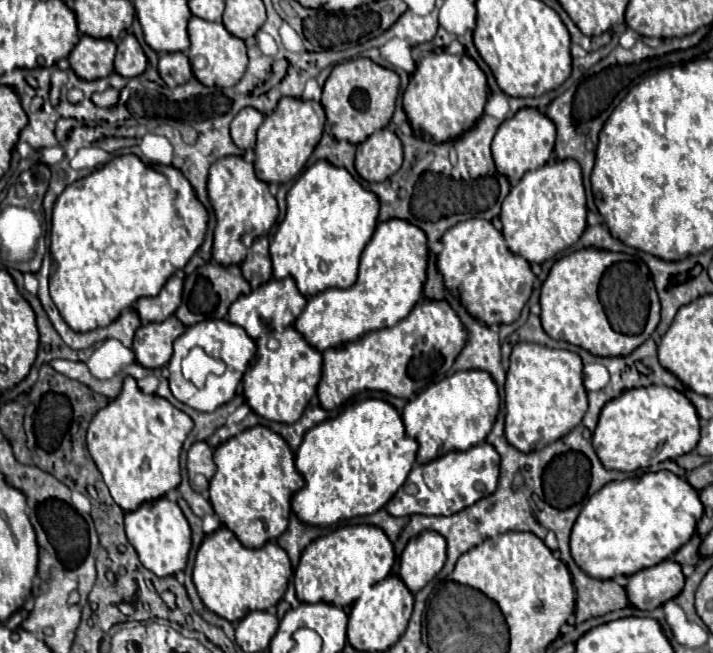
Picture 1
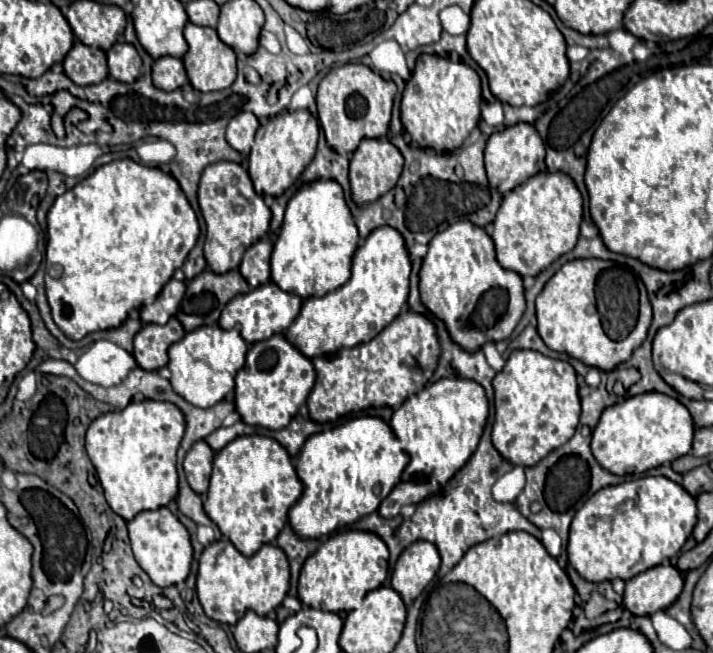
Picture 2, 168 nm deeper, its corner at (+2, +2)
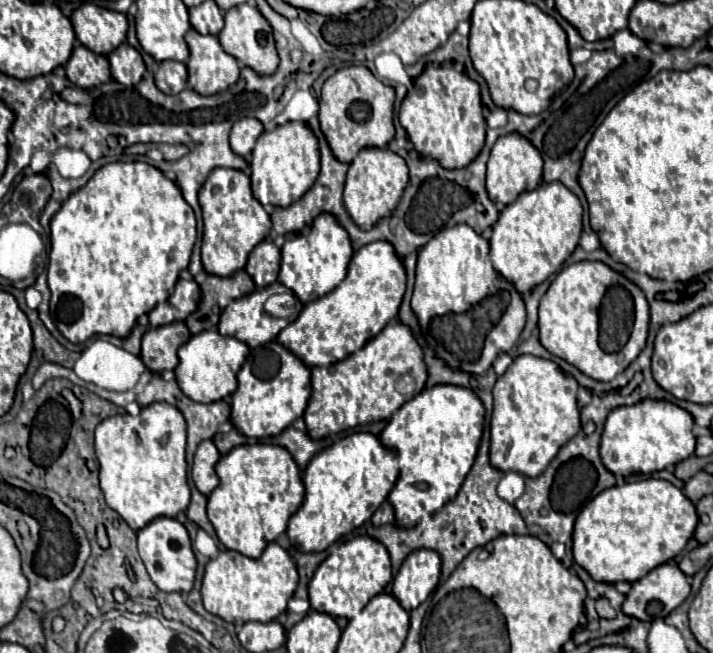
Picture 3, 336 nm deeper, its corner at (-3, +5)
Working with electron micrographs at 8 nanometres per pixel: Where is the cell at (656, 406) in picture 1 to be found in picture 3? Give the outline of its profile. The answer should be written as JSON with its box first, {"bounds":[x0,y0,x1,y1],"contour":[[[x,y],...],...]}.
{"bounds":[600,399,696,475],"contour":[[[644,399],[630,407],[616,407],[604,425],[600,457],[614,475],[650,475],[668,465],[676,465],[694,453],[696,437],[692,435],[692,415],[668,401]]]}

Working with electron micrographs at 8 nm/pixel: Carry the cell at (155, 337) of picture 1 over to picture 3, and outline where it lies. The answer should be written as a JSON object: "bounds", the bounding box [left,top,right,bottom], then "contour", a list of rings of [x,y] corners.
{"bounds":[142,323,190,373],"contour":[[[170,323],[166,327],[148,329],[142,337],[142,363],[152,373],[172,371],[178,365],[178,347],[190,339],[190,331],[184,323]]]}

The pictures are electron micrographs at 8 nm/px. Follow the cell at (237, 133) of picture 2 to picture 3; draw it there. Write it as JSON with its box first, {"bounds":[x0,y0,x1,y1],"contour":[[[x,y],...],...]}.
{"bounds":[230,117,264,157],"contour":[[[244,117],[238,123],[234,123],[232,131],[230,131],[230,147],[236,155],[240,157],[250,157],[256,139],[262,135],[264,127],[258,119],[252,117]]]}

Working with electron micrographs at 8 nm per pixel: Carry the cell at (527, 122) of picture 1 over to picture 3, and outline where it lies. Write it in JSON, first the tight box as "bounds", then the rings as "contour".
{"bounds":[486,133,542,205],"contour":[[[510,133],[496,141],[496,145],[492,147],[492,153],[488,159],[488,171],[486,171],[486,189],[494,203],[500,203],[500,205],[514,203],[514,199],[520,193],[536,189],[540,185],[540,177],[542,177],[542,157],[528,139],[524,139],[518,133]]]}

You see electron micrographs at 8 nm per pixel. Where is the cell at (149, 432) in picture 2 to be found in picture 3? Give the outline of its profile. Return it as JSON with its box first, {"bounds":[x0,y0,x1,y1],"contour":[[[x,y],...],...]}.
{"bounds":[96,403,190,531],"contour":[[[152,403],[132,417],[128,413],[104,419],[96,427],[96,457],[100,465],[100,489],[110,509],[114,509],[130,529],[138,531],[156,517],[176,517],[188,509],[190,487],[186,475],[186,421],[170,403]]]}

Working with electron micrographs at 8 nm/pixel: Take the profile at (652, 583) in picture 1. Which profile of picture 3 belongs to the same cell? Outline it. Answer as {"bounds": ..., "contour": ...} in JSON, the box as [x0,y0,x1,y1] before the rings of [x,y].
{"bounds":[622,563,689,621],"contour":[[[664,563],[632,585],[622,603],[622,613],[640,621],[664,619],[689,595],[686,575],[678,567]]]}

